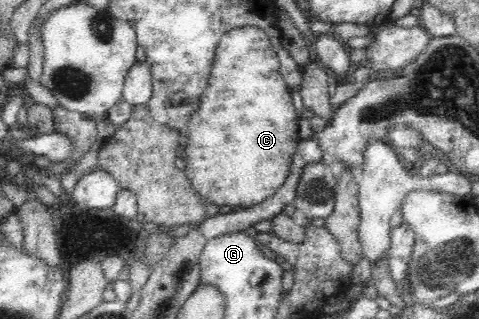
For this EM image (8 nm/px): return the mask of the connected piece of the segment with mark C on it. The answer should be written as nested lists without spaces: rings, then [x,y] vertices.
[[[254,26],[234,28],[221,36],[211,68],[211,78],[201,96],[199,107],[194,111],[185,131],[188,137],[188,142],[185,146],[186,164],[188,164],[186,166],[186,179],[189,181],[193,191],[200,194],[200,197],[208,200],[209,203],[218,205],[218,207],[230,206],[236,208],[240,206],[242,210],[247,211],[248,208],[255,207],[258,204],[264,203],[264,200],[270,199],[285,184],[291,170],[294,153],[298,150],[297,146],[301,141],[300,135],[298,135],[300,116],[296,113],[296,108],[292,103],[292,92],[289,91],[288,83],[284,81],[284,77],[279,70],[280,61],[276,51],[271,45],[269,36],[261,28]]]

